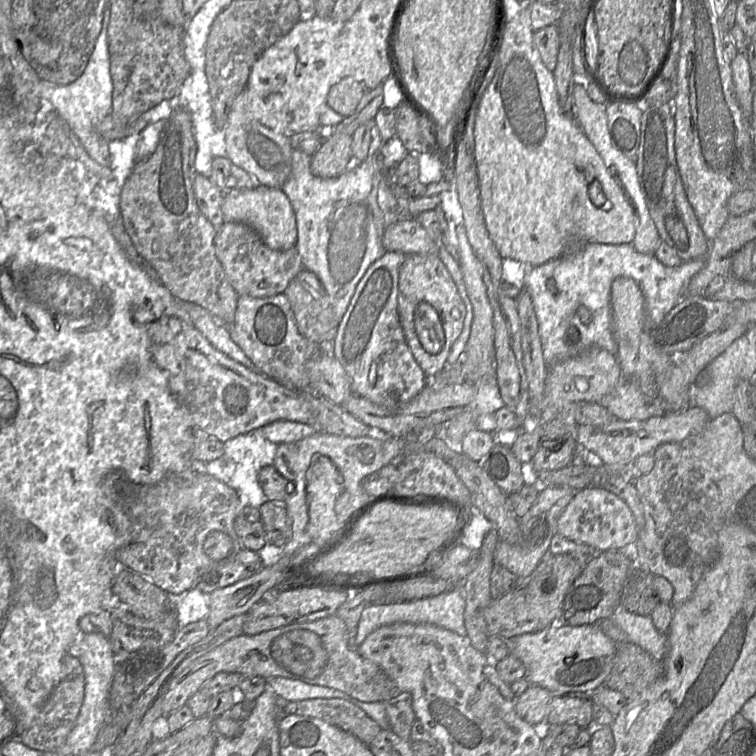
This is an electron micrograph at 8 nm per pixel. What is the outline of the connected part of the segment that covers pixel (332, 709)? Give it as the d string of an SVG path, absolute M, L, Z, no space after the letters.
M340 698L290 701L283 707L283 712L322 719L351 733L366 745L369 745L381 730L360 707Z

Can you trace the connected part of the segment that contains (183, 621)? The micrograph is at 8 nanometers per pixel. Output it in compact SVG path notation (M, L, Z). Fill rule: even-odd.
M196 588L172 596L177 611L178 627L206 619L210 610L210 597Z

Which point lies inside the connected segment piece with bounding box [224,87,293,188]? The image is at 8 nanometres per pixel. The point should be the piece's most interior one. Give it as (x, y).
(265, 154)

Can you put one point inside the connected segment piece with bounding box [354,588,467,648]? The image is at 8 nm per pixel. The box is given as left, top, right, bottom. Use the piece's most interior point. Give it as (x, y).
(446, 610)

